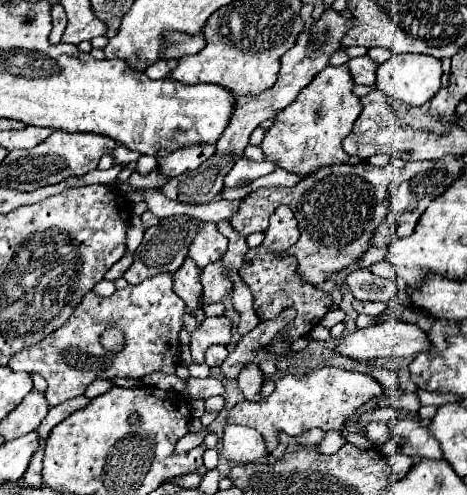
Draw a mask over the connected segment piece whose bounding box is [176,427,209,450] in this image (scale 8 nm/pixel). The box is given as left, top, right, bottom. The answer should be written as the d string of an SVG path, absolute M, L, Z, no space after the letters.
M207 427L198 433L187 433L177 442L176 450L191 450L197 447L203 442L207 433L209 433Z

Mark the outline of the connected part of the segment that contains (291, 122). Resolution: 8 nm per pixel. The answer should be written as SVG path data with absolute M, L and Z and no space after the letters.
M345 65L325 67L321 73L317 73L315 79L305 87L305 91L301 91L301 95L289 107L275 115L275 123L261 143L265 161L273 161L277 167L291 173L315 171L319 167L339 163L361 163L361 159L349 157L341 149L341 141L345 139L345 135L349 135L353 123L363 109L359 97L355 97L351 89L353 79Z

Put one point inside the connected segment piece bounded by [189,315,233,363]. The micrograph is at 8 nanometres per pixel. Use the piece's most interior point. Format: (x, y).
(213, 330)

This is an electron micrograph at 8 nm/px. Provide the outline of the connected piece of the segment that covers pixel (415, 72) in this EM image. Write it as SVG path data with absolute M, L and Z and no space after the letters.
M403 53L393 55L389 63L379 65L377 69L377 83L375 89L385 93L391 103L405 103L411 107L421 107L441 89L441 61L431 59L429 55L415 55L415 53Z

